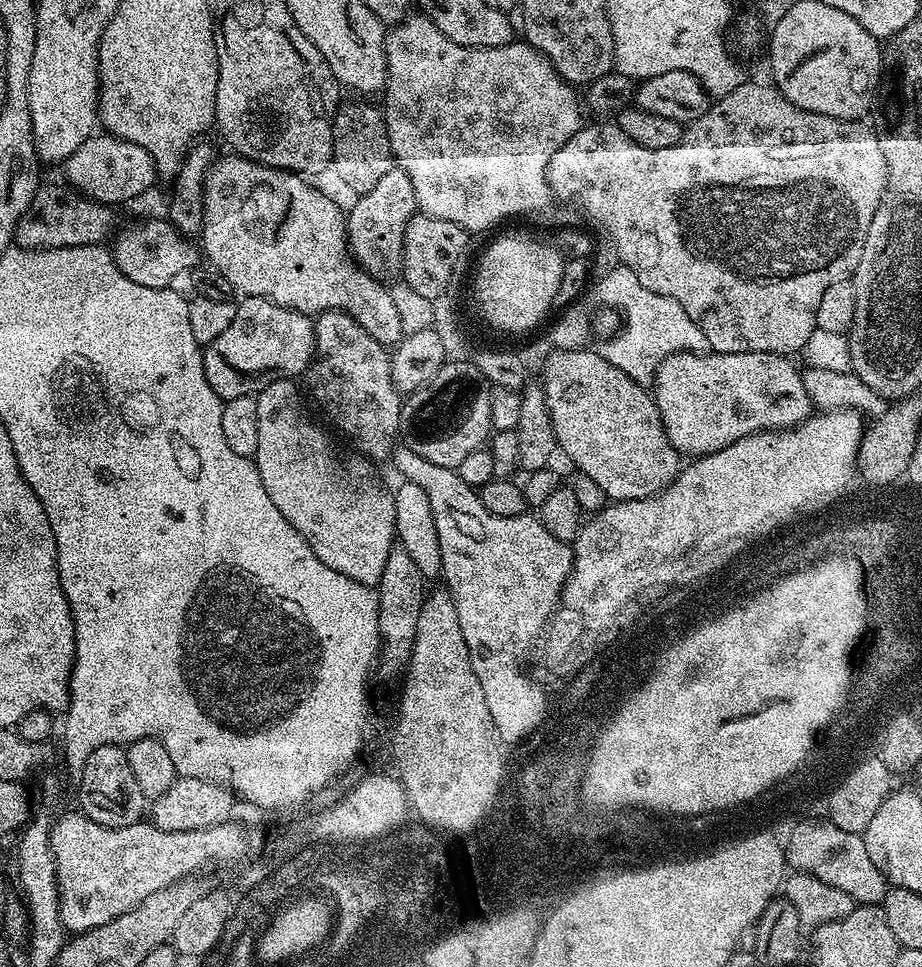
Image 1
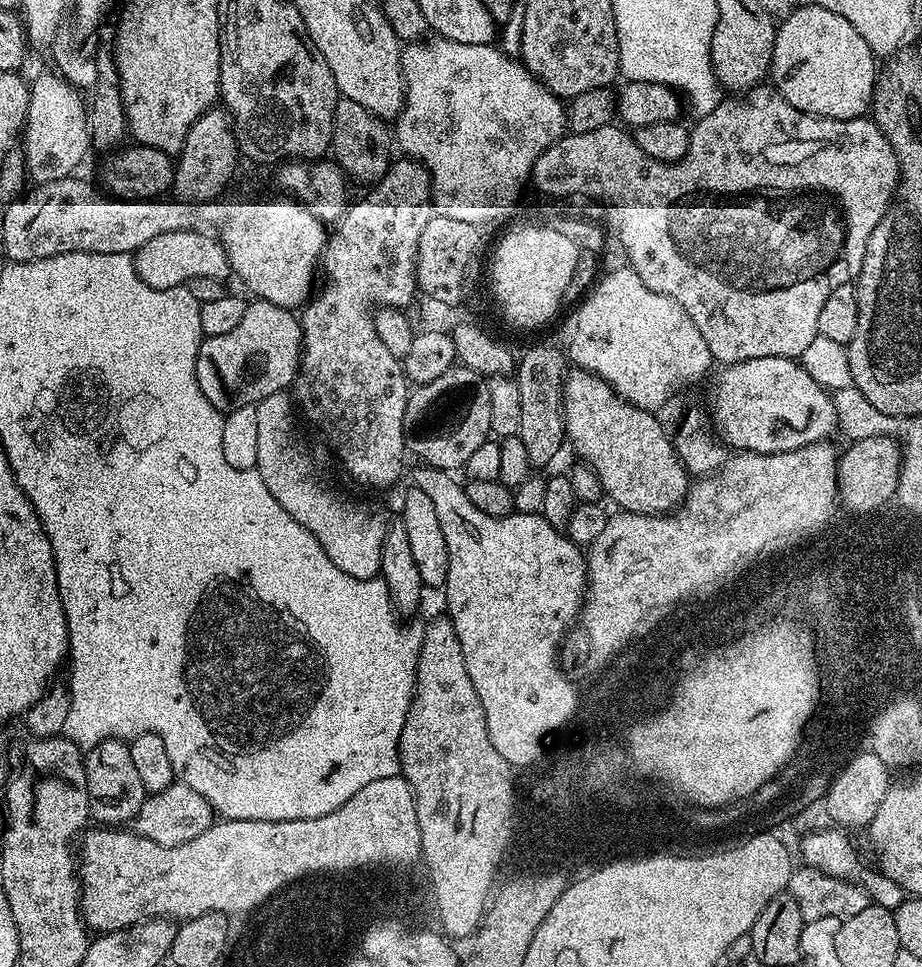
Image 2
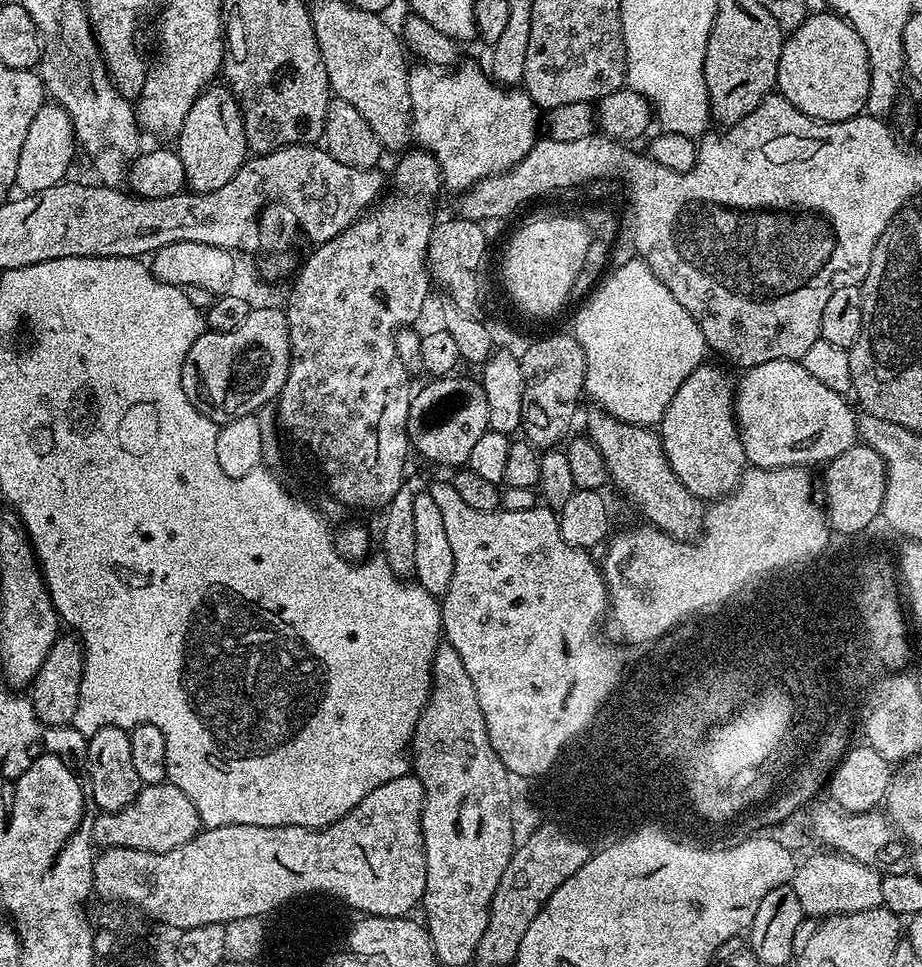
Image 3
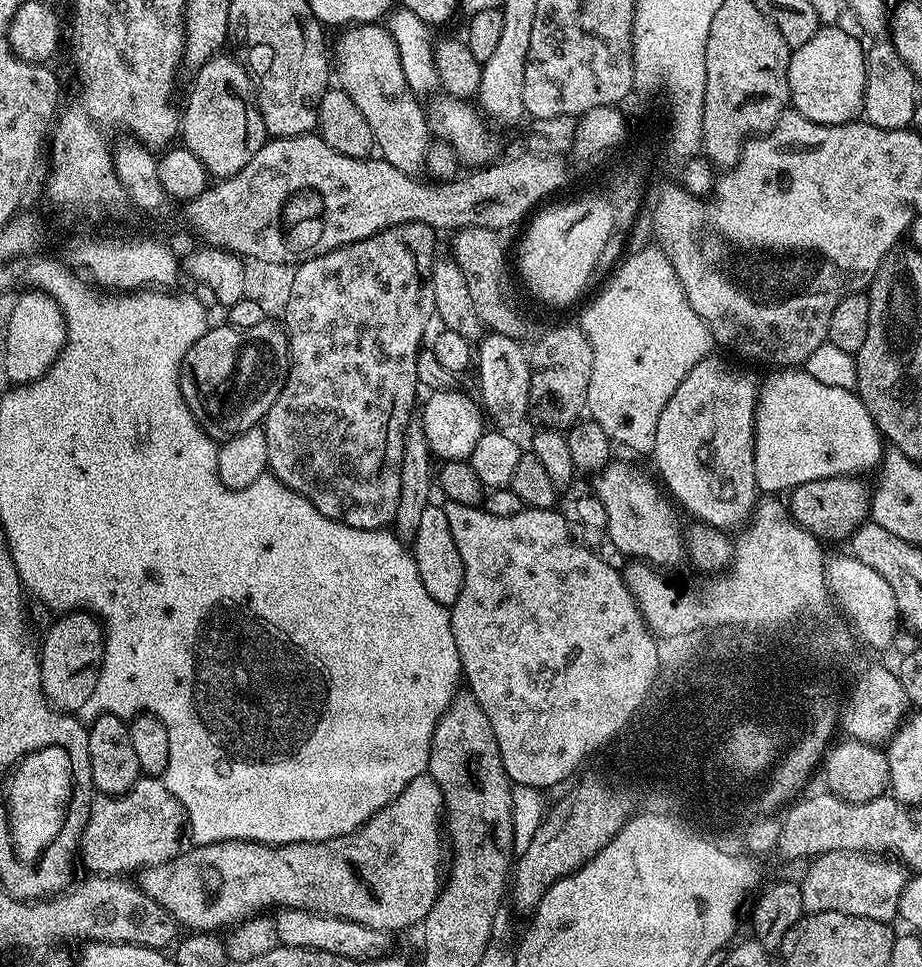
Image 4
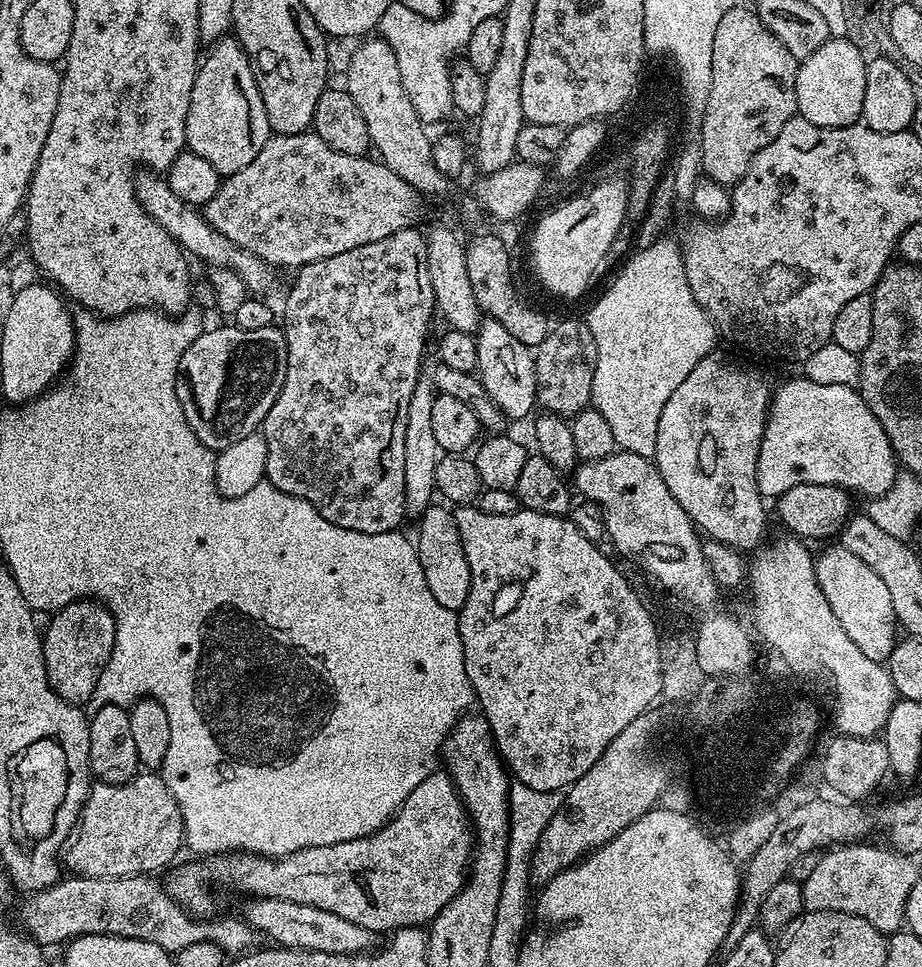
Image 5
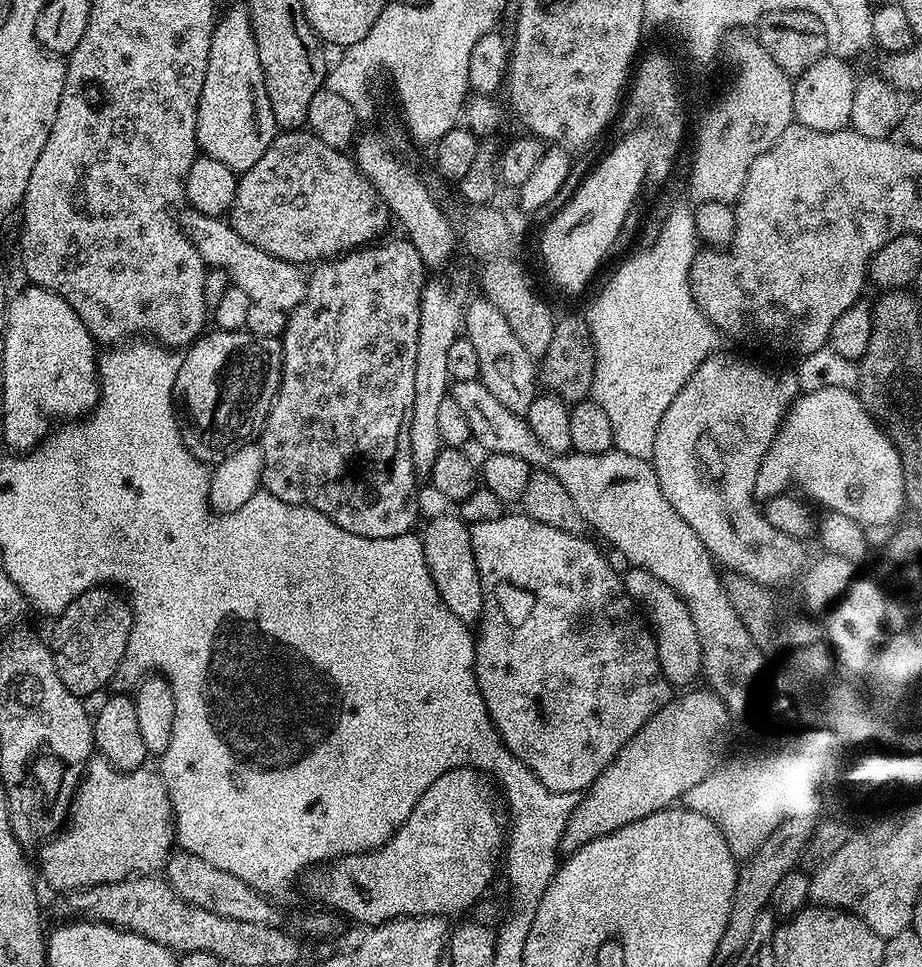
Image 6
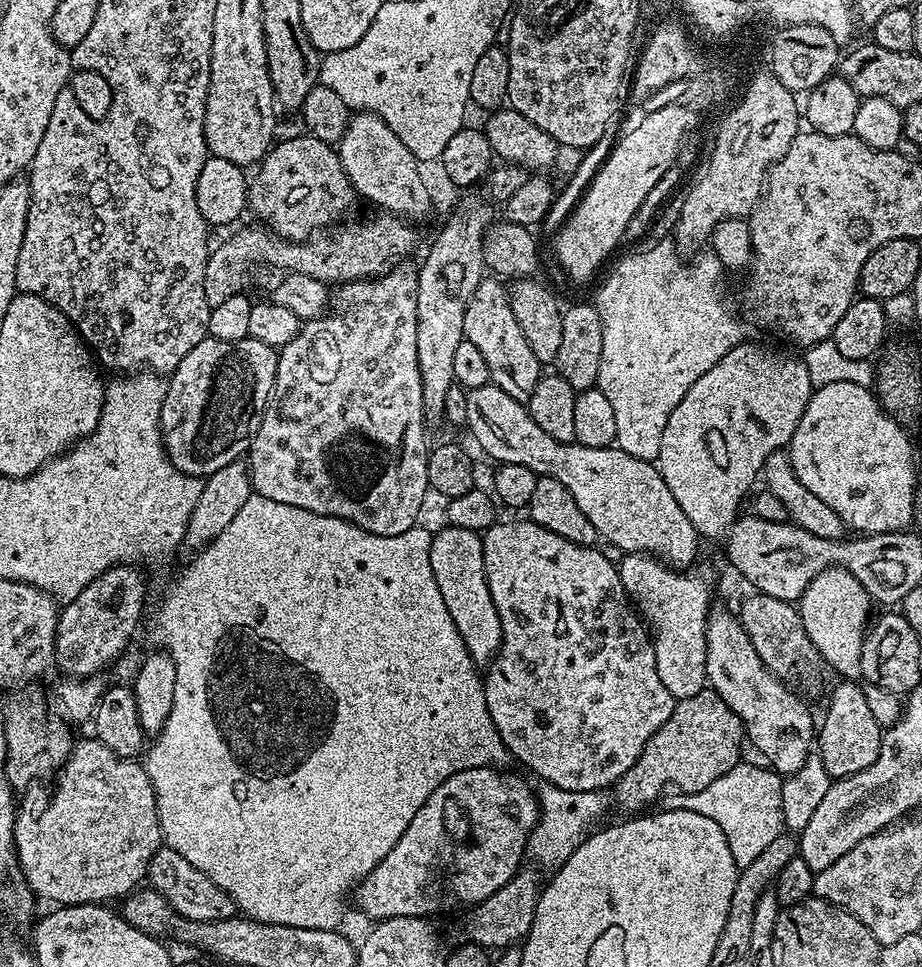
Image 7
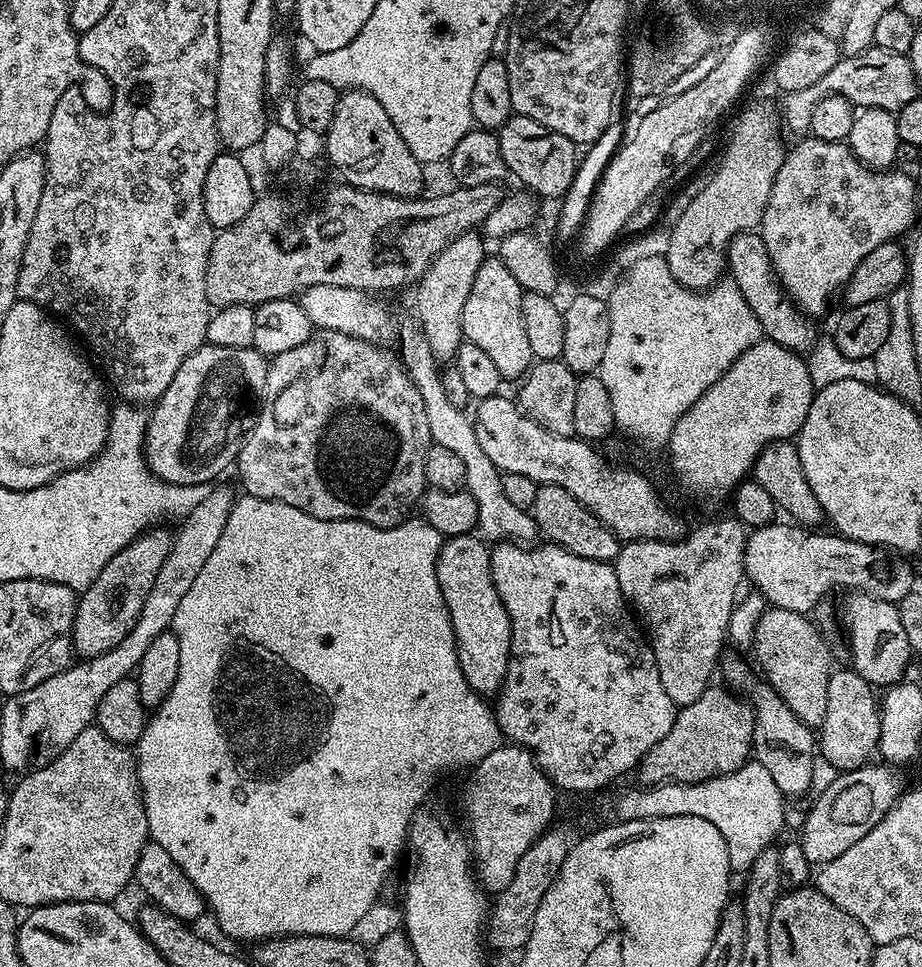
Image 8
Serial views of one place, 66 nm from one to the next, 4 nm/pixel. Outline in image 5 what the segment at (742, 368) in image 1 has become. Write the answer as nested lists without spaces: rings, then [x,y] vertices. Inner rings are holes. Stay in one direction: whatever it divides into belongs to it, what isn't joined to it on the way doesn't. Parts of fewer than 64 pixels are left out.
[[[807,378],[799,379],[786,381],[770,396],[768,421],[762,434],[762,446],[758,450],[756,471],[761,497],[778,498],[790,490],[790,486],[799,484],[836,484],[857,497],[875,498],[888,493],[898,475],[898,461],[878,418],[870,414],[870,406],[866,406],[859,391],[846,386],[822,386],[822,382]]]

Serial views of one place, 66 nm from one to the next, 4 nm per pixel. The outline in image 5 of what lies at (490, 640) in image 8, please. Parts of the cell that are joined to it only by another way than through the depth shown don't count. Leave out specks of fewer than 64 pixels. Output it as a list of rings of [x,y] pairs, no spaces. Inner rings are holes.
[[[439,503],[429,504],[418,517],[420,533],[414,536],[414,543],[422,562],[422,574],[426,574],[426,586],[430,586],[430,594],[434,594],[434,598],[438,598],[442,606],[459,610],[470,594],[470,562],[466,562],[466,550],[462,550],[462,538],[458,538],[453,509]]]

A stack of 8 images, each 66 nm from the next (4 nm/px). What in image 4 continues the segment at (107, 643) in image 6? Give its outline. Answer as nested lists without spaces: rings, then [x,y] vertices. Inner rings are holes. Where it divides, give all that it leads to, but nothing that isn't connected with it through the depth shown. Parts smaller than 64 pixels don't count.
[[[91,612],[63,613],[48,628],[44,645],[38,648],[40,681],[44,697],[61,714],[79,714],[86,698],[94,694],[98,665],[104,659],[104,638],[101,621]]]

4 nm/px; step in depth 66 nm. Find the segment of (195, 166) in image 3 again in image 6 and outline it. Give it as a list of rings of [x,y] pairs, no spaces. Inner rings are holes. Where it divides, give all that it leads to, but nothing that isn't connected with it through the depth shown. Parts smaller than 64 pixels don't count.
[[[247,7],[228,8],[224,17],[215,21],[210,42],[210,54],[206,62],[206,78],[198,98],[196,111],[196,146],[203,155],[222,162],[231,172],[242,174],[266,154],[266,150],[278,135],[278,125],[274,110],[270,110],[270,98],[266,94],[264,71],[258,62],[258,48],[254,42],[252,23],[248,17]]]

